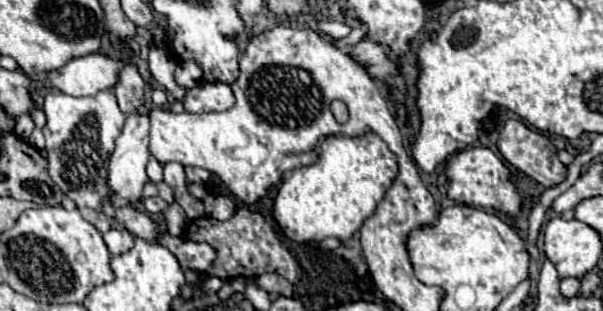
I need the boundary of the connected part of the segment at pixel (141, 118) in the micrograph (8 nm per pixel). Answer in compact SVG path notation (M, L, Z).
M137 109L137 111L127 115L123 133L117 139L115 151L109 157L109 181L107 181L107 185L113 191L111 203L115 207L131 205L141 197L143 185L149 181L149 177L145 173L145 167L149 161L149 149L147 147L149 147L149 115L147 115L147 111Z

